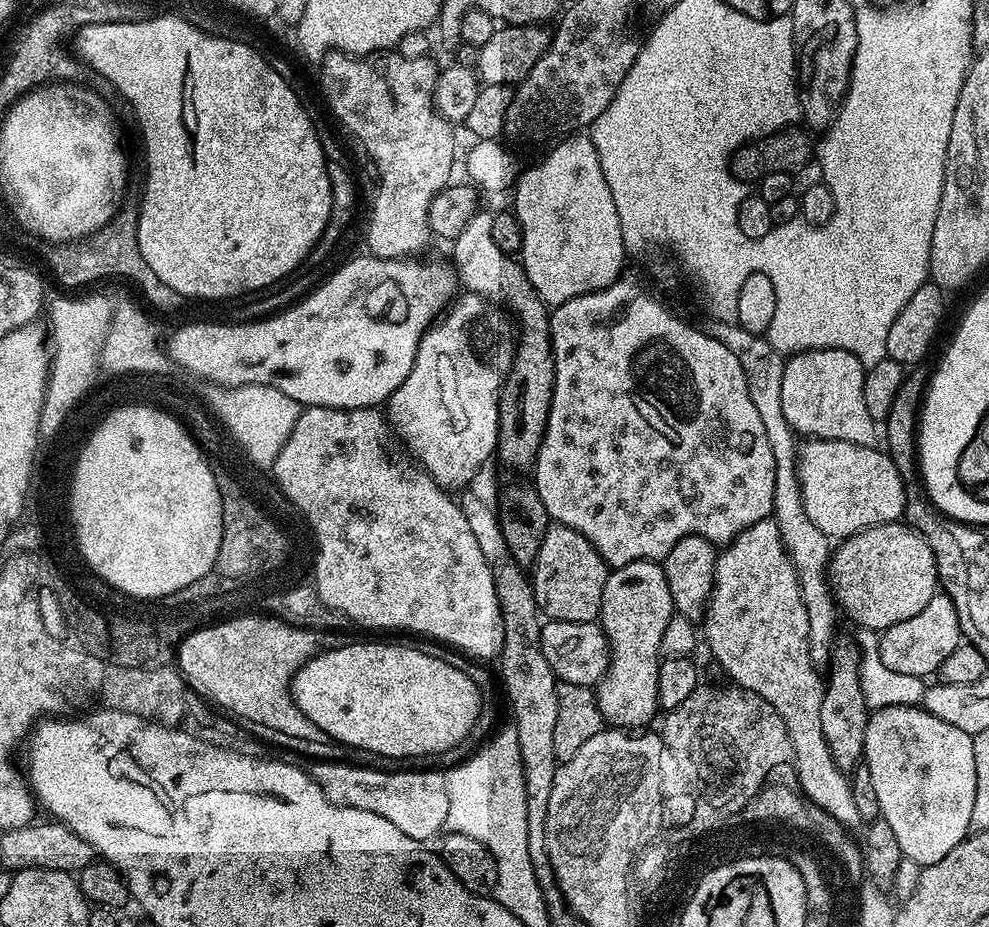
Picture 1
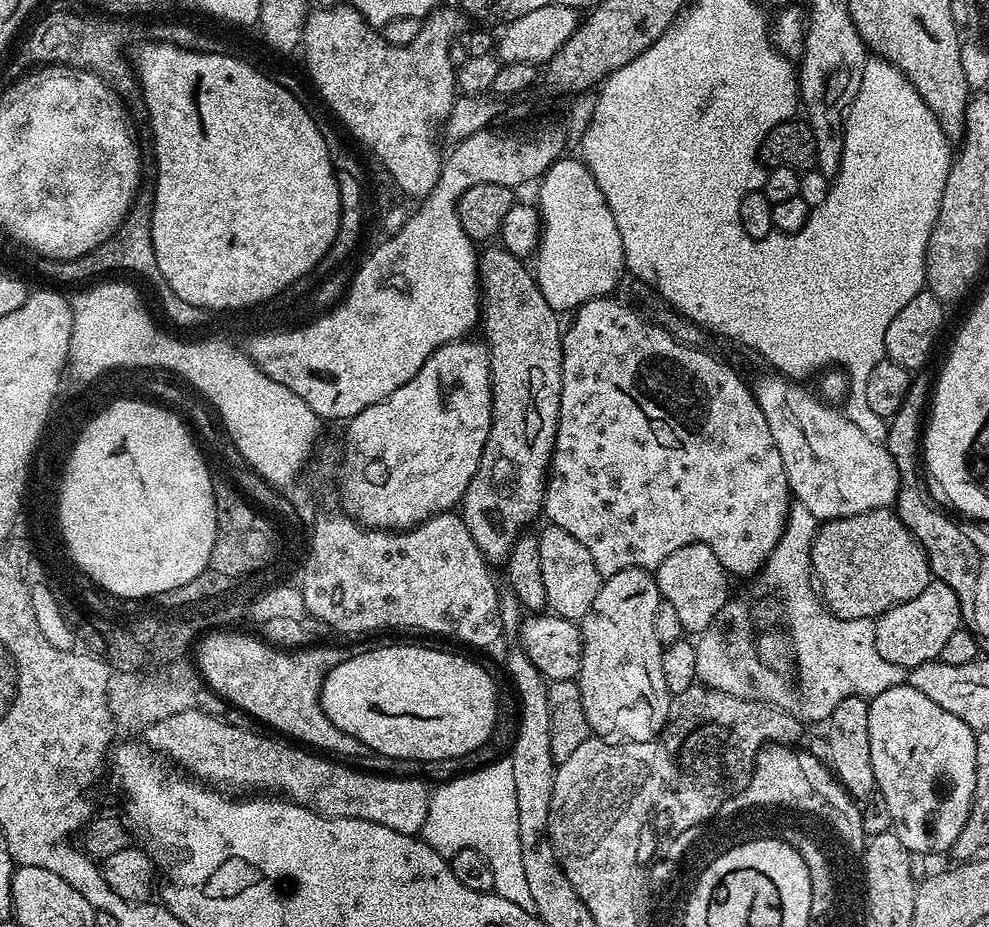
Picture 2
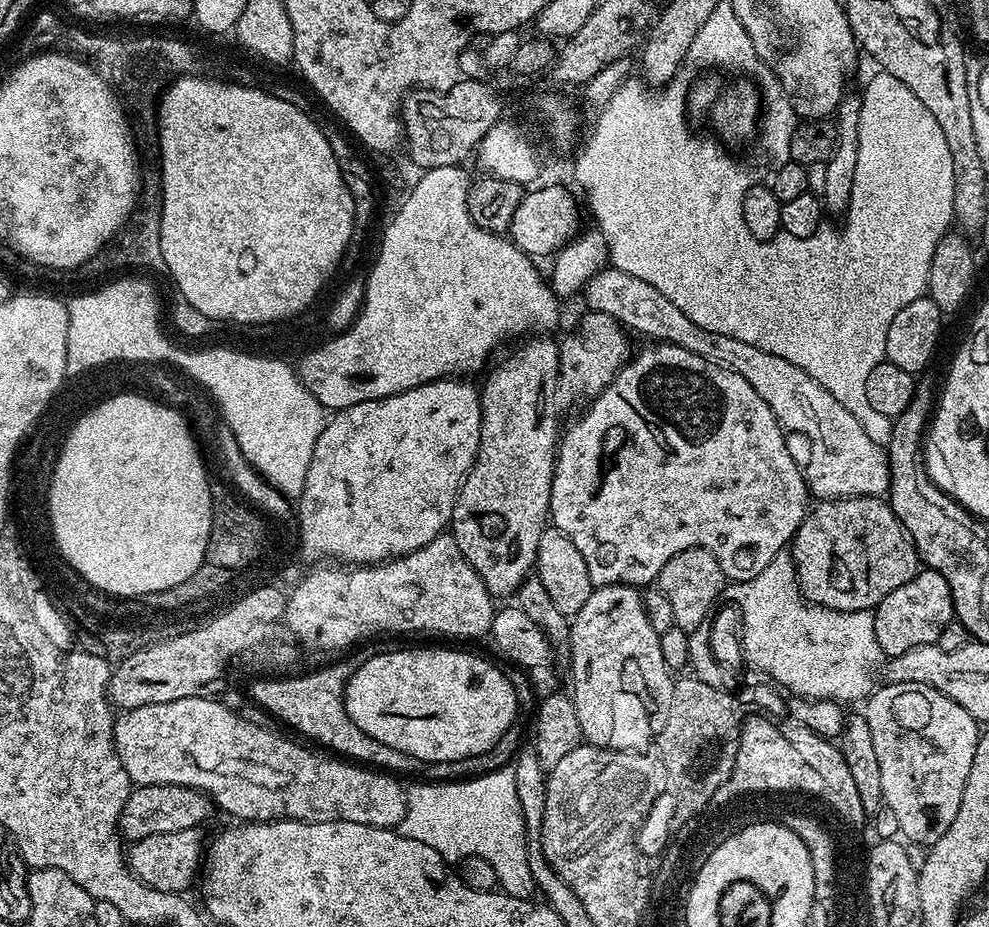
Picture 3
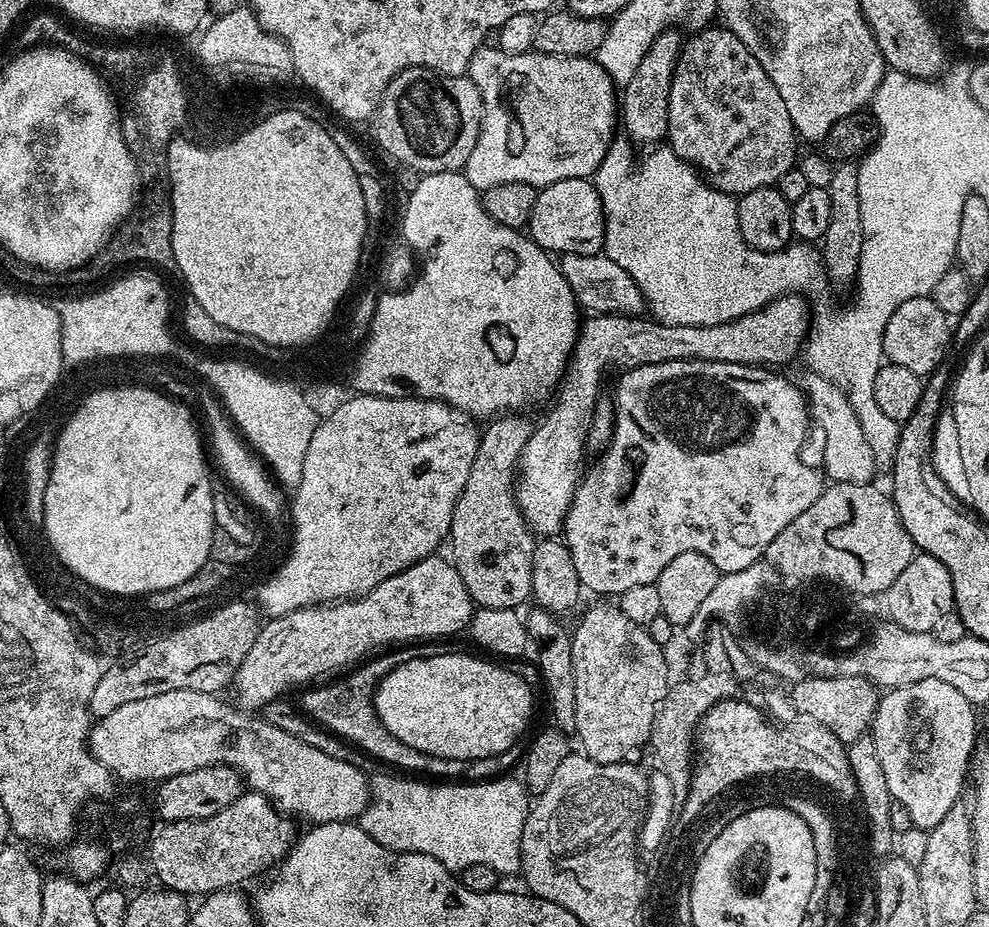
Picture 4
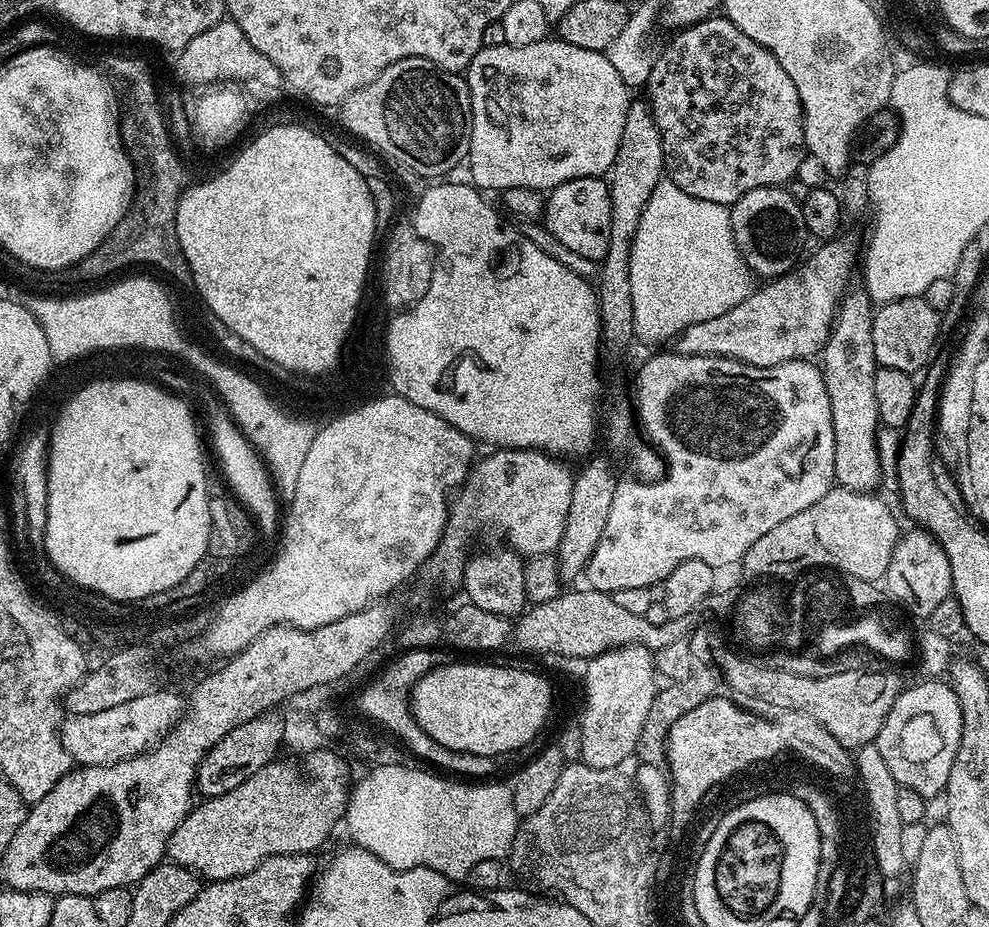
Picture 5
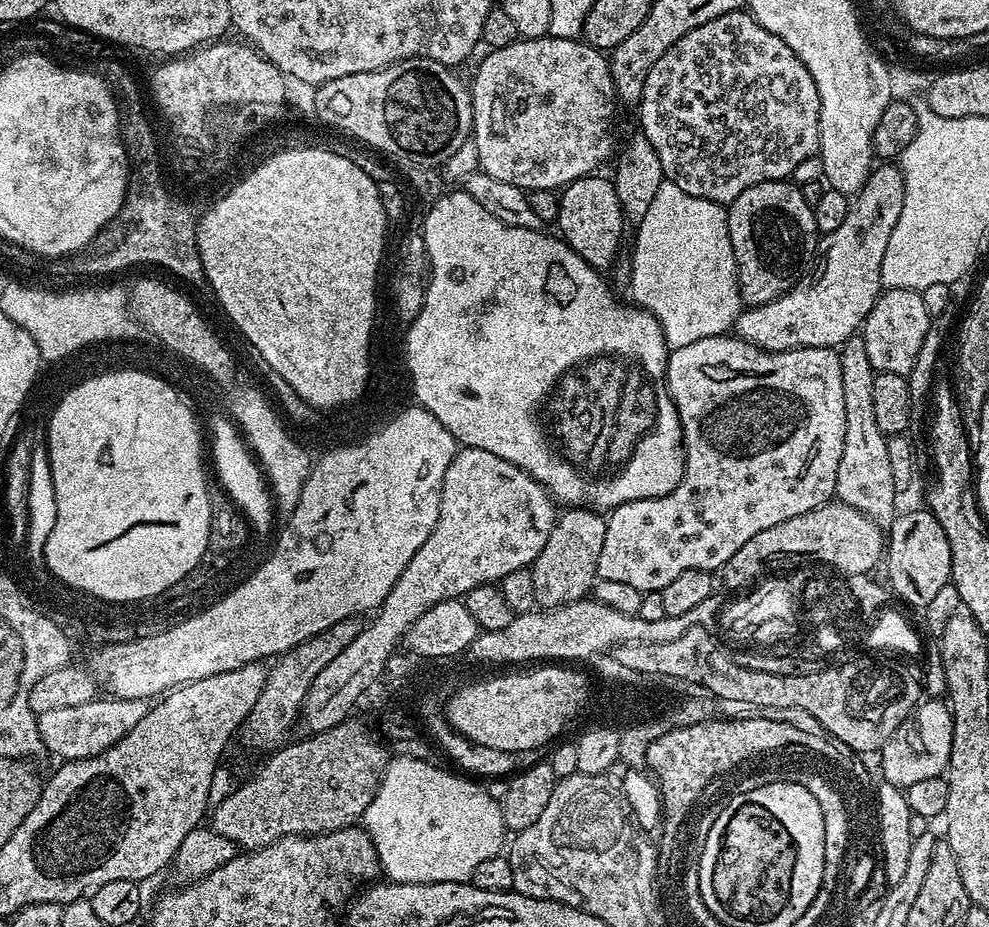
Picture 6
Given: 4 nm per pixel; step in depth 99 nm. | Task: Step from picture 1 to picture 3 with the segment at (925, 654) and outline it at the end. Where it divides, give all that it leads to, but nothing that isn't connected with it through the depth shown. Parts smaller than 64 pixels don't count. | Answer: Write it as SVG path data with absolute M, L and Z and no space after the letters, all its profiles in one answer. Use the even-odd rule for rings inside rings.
M925 567L916 573L906 586L898 586L898 590L890 590L886 598L874 609L874 634L878 638L878 646L885 657L906 654L906 650L914 650L918 646L935 644L944 627L954 618L951 590L942 574Z

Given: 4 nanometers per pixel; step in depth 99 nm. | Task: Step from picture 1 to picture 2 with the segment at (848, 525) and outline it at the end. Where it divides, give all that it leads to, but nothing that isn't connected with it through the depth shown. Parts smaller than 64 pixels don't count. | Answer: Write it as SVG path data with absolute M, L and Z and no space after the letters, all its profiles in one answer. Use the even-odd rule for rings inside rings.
M771 375L760 385L755 385L754 395L766 418L766 426L770 426L770 434L774 434L778 454L782 454L788 491L794 497L795 503L806 506L806 510L810 510L810 514L814 514L818 522L850 518L854 514L866 514L879 508L892 508L898 494L900 475L887 447L874 442L874 438L858 430L858 426L854 426L854 422L850 422L850 418L843 411L825 402L819 395L811 396L804 389L803 383L789 380L787 376Z

